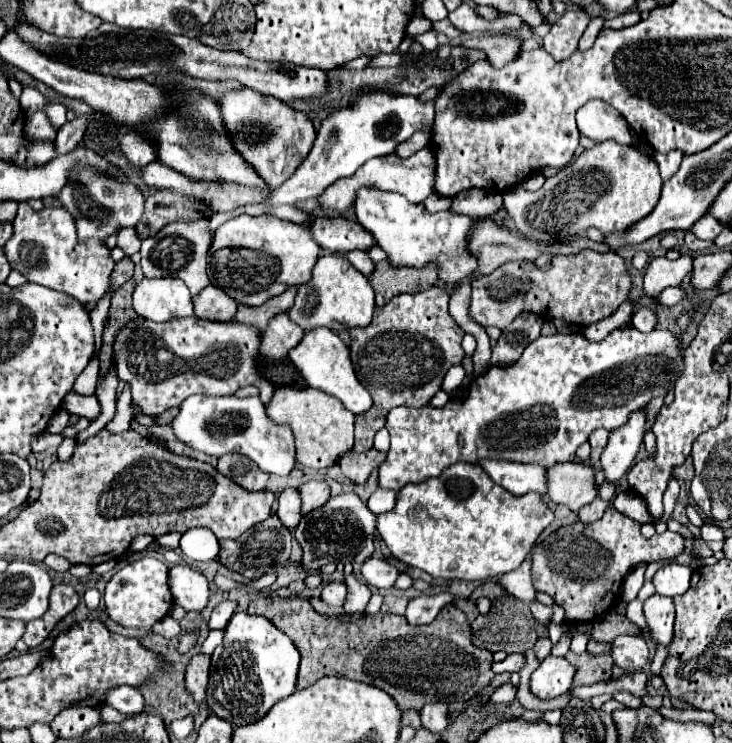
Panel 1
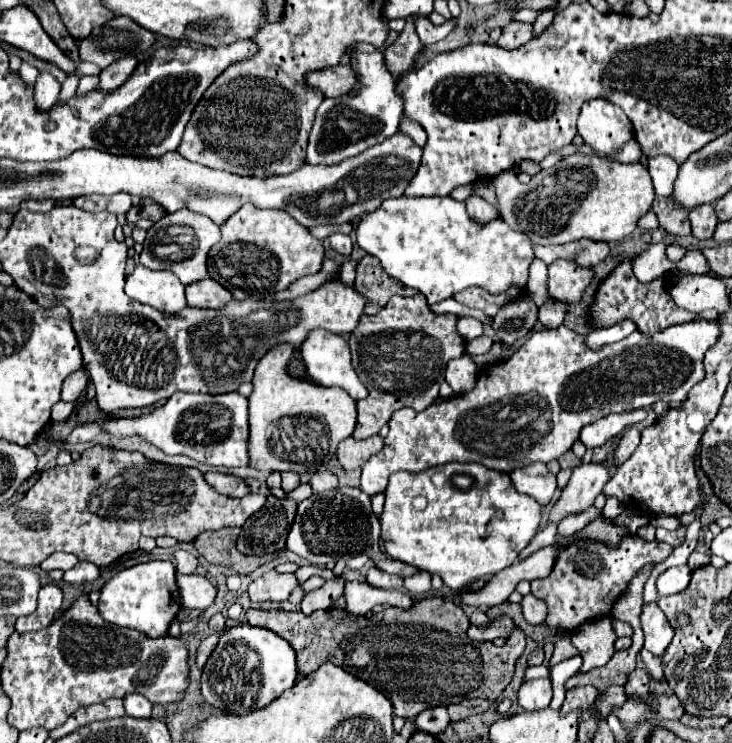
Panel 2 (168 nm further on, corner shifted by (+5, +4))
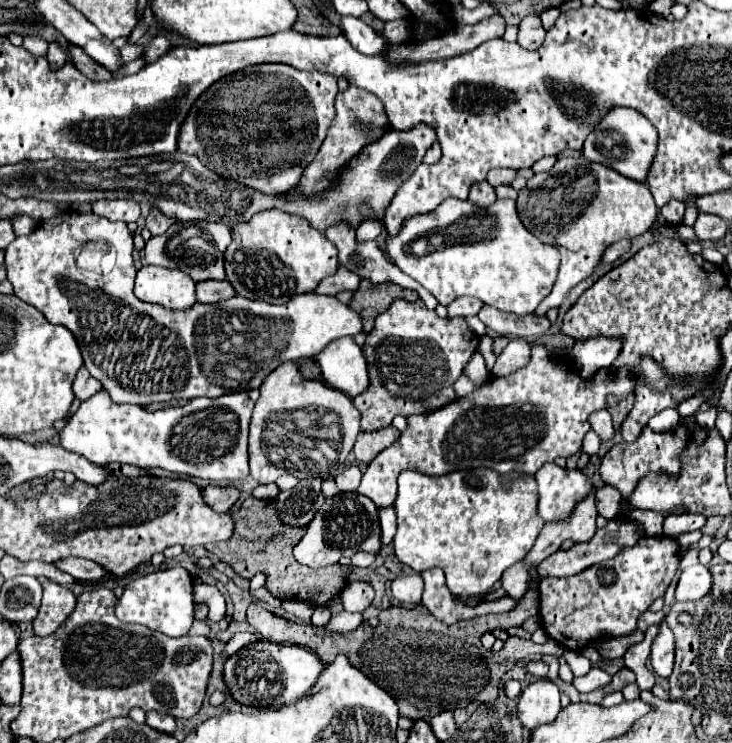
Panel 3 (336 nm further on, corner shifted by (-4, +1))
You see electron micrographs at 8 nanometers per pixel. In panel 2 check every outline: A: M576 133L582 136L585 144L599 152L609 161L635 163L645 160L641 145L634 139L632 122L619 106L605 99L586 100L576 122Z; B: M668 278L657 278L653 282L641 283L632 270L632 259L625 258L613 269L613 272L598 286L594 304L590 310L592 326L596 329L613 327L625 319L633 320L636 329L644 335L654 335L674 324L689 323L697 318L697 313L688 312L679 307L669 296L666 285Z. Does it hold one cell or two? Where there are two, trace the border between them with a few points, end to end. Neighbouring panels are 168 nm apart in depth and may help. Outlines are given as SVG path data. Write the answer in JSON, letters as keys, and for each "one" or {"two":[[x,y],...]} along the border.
{"A":{"two":[[633,139],[629,139],[613,153],[603,156]]},"B":"one"}

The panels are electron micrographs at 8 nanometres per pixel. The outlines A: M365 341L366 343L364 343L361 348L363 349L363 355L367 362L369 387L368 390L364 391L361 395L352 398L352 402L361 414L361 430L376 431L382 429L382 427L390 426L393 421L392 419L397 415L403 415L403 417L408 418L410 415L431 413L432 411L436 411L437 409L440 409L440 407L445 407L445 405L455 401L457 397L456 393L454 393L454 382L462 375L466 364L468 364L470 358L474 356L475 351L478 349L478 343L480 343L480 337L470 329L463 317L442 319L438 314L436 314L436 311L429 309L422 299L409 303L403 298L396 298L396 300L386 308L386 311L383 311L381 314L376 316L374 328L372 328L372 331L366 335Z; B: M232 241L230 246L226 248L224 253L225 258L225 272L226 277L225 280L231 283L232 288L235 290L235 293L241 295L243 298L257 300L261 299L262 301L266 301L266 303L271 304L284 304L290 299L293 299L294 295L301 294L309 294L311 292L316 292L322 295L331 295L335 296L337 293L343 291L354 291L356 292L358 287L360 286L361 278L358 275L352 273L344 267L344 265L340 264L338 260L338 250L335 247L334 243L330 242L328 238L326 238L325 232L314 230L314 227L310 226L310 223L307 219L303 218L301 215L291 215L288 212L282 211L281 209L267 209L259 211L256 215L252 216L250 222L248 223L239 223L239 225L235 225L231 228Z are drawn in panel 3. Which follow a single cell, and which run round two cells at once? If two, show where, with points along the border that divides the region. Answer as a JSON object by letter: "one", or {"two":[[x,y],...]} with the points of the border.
{"A":"one","B":{"two":[[340,264],[332,274],[326,276],[317,285],[314,289],[315,291]]}}

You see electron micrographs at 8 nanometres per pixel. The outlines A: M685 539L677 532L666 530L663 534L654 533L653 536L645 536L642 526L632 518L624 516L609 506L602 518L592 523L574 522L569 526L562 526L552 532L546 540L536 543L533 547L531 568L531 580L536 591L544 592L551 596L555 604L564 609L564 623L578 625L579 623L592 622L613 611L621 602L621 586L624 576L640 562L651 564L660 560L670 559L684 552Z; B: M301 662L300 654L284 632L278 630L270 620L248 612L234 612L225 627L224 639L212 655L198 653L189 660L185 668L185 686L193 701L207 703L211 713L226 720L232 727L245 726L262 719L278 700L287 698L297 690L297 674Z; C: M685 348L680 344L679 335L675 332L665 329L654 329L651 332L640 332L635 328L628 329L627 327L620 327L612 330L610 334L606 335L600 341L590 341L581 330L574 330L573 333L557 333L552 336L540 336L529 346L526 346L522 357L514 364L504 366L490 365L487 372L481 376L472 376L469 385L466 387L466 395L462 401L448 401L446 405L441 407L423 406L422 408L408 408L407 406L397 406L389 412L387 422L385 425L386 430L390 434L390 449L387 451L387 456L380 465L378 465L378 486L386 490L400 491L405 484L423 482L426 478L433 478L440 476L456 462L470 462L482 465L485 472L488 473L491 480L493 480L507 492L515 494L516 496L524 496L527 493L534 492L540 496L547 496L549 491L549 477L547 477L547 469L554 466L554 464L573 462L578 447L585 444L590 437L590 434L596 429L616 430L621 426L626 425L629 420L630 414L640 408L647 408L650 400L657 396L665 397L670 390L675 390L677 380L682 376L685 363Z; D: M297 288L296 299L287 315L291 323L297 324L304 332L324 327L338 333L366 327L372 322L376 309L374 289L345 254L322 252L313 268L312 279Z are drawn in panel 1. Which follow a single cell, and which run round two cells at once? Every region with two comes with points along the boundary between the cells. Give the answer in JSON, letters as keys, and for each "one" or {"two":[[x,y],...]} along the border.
{"A":"one","B":{"two":[[211,655],[208,678],[205,701]]},"C":{"two":[[476,462],[481,459],[511,460],[533,463],[547,468]]},"D":"one"}

